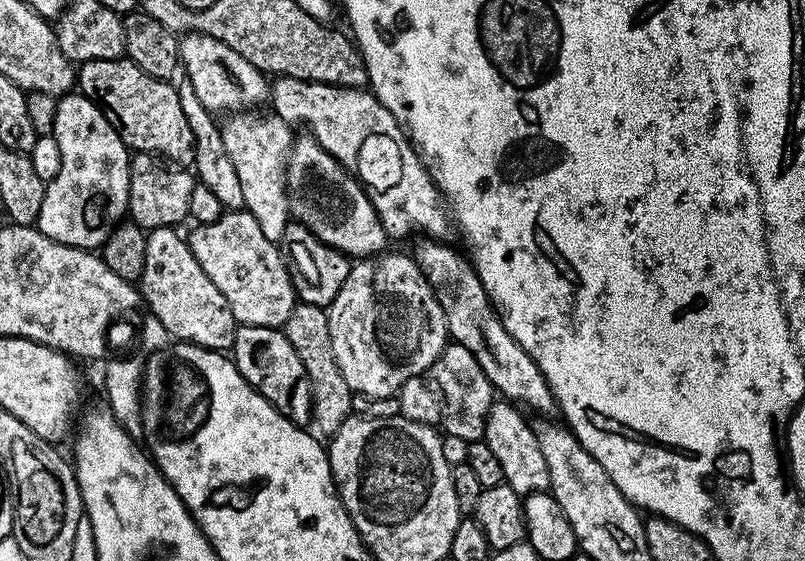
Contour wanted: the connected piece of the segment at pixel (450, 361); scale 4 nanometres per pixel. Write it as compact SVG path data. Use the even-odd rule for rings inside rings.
M450 342L444 347L444 353L428 367L426 379L430 390L434 390L434 398L438 398L438 410L442 410L439 427L469 442L482 440L484 423L494 402L494 389L482 366L478 366L478 358L474 358L466 346Z

